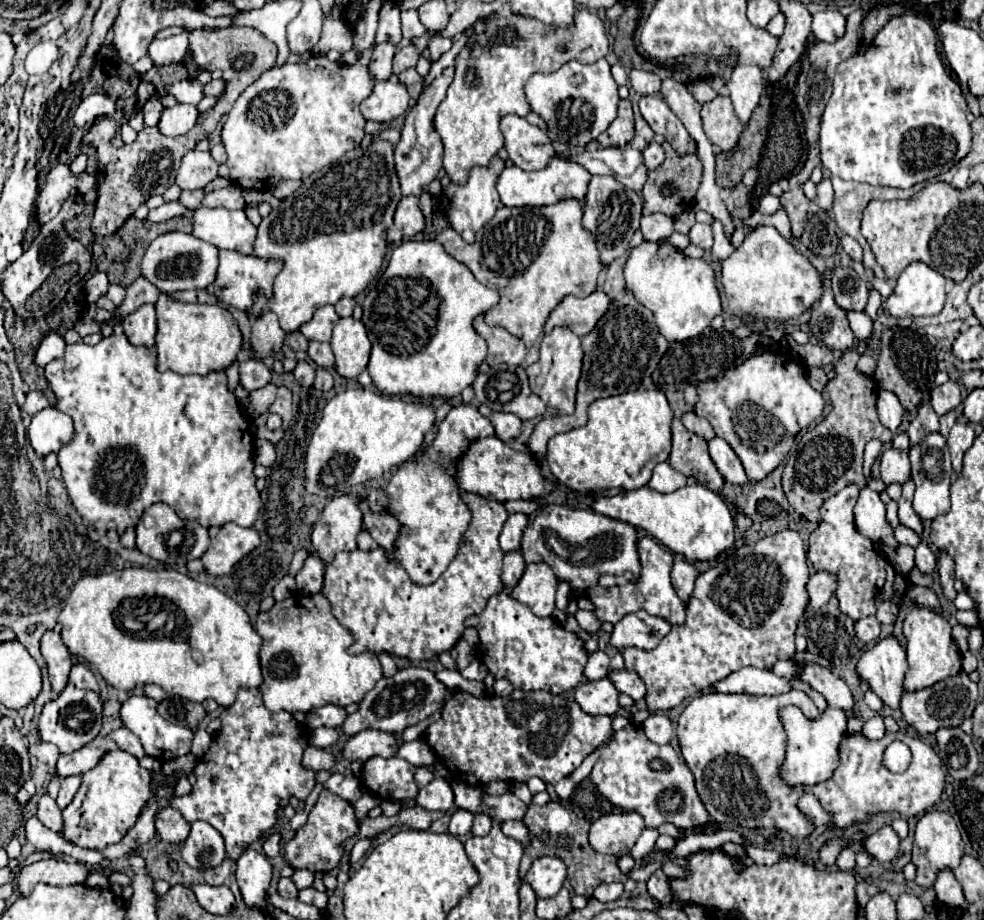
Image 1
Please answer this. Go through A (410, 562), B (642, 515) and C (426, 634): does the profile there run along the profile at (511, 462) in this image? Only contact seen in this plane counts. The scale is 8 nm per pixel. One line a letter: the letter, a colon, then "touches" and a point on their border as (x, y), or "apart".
A: touches (463, 455)
B: apart
C: touches (483, 496)

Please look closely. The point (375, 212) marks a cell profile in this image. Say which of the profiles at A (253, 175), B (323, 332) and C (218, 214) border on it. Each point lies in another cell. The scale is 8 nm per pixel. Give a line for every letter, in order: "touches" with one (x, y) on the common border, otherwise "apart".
A: touches (331, 163)
B: touches (313, 314)
C: touches (253, 240)

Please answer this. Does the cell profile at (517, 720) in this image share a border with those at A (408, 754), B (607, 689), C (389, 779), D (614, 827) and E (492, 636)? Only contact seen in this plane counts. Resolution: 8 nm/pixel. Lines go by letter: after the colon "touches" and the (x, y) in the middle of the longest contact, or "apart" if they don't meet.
A: touches (430, 747)
B: touches (590, 713)
C: apart
D: apart
E: touches (541, 690)

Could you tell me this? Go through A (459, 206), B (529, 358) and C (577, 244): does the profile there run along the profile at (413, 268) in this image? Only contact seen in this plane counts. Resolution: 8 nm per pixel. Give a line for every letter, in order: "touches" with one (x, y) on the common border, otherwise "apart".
A: apart
B: touches (480, 335)
C: touches (467, 269)

